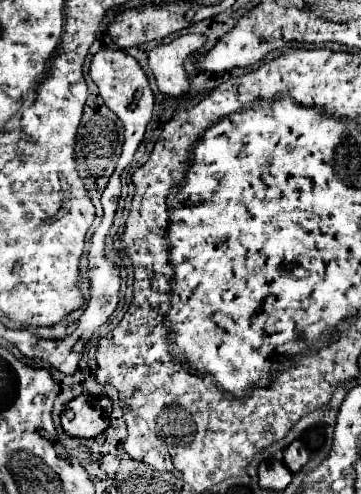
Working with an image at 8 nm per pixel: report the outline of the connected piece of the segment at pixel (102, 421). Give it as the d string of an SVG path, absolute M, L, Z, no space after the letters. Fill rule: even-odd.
M83 394L65 406L61 414L61 424L71 438L95 438L103 430L107 430L109 416L111 408L105 396L93 398Z

